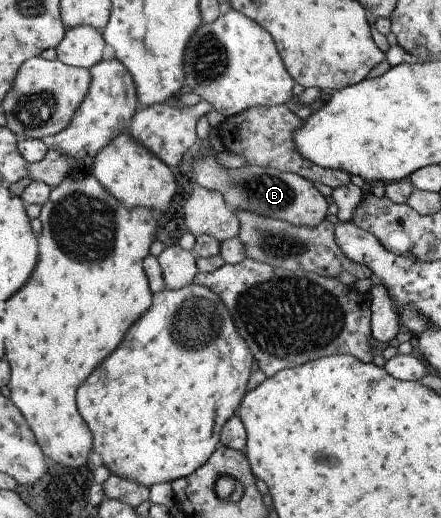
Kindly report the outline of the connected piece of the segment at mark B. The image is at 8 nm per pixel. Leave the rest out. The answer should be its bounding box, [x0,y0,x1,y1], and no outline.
[194,155,330,226]

